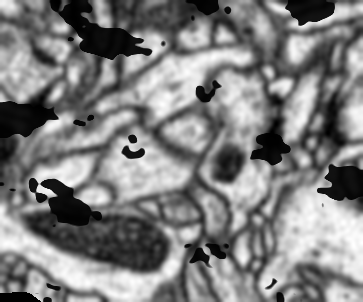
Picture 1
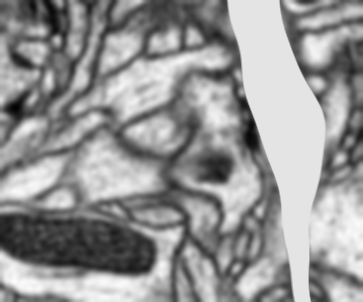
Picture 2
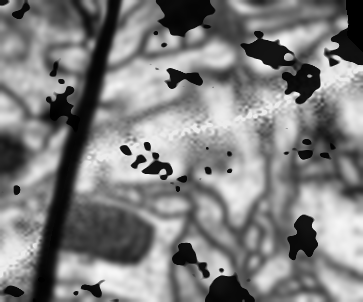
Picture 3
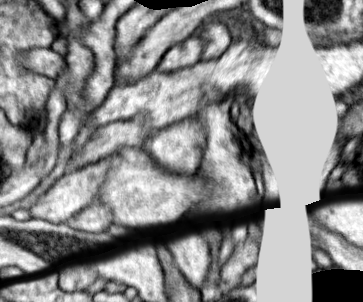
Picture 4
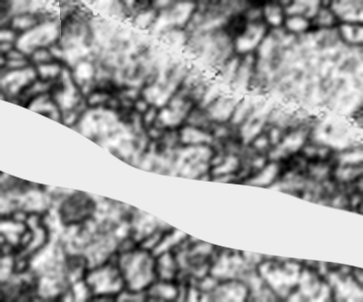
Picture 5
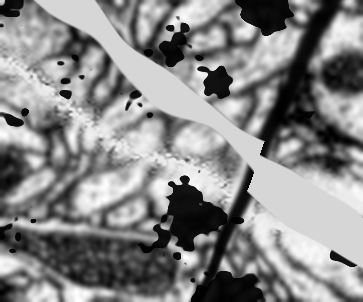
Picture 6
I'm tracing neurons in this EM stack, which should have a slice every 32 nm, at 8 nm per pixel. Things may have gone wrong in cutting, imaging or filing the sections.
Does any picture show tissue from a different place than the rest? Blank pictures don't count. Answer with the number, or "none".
5

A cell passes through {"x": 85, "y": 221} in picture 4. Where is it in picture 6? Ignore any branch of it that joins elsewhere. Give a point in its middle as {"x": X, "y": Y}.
{"x": 136, "y": 209}

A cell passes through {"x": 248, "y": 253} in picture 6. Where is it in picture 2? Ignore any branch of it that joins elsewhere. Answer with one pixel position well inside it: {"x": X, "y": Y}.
{"x": 243, "y": 237}

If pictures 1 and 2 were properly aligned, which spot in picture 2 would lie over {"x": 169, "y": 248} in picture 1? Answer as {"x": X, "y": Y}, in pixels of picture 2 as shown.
{"x": 155, "y": 249}

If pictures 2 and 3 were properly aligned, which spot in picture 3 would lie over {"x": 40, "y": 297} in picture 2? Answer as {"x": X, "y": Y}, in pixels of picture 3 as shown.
{"x": 69, "y": 282}

